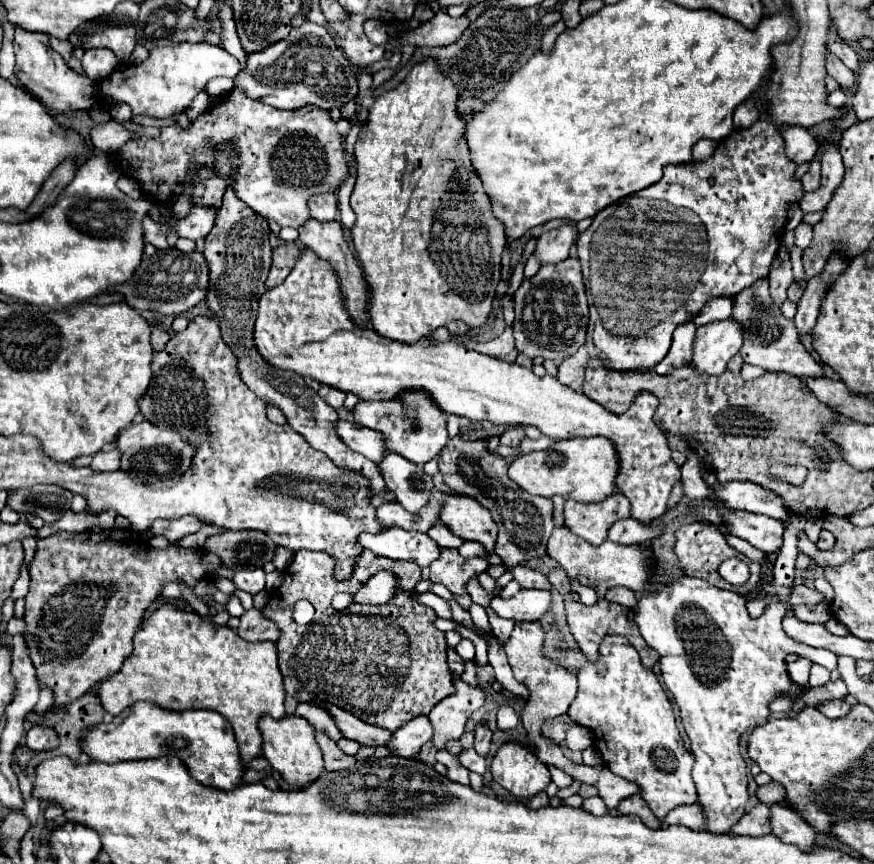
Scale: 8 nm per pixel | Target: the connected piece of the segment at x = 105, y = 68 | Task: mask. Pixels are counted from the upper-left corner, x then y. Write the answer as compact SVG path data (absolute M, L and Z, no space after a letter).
M90 49L82 57L82 65L90 79L102 81L118 69L118 59L110 49Z

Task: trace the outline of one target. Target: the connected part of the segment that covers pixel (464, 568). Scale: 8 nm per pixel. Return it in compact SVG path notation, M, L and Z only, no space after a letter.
M440 549L440 557L430 565L430 581L442 583L450 589L462 609L470 609L470 595L466 583L480 573L478 559L464 559L456 549Z

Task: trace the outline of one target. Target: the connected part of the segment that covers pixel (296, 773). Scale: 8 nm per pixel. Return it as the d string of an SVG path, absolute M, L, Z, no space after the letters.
M288 715L280 721L272 717L262 717L260 731L264 739L264 757L282 775L286 783L296 787L308 787L320 777L320 773L324 771L324 761L322 761L320 747L314 739L314 727L306 723L306 719L294 715Z

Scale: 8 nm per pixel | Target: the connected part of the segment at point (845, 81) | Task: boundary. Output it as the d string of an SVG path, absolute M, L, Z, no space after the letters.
M826 53L826 71L830 77L834 77L842 89L850 89L854 87L854 81L856 81L856 75L834 55L834 53Z

